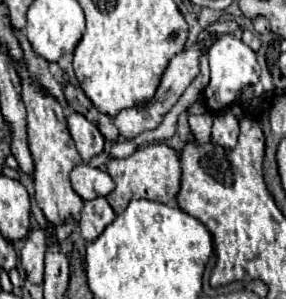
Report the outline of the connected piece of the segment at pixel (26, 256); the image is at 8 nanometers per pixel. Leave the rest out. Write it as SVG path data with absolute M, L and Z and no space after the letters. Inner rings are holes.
M34 227L30 235L26 237L24 247L20 251L20 263L30 283L42 283L44 253L46 253L46 233L40 227Z

